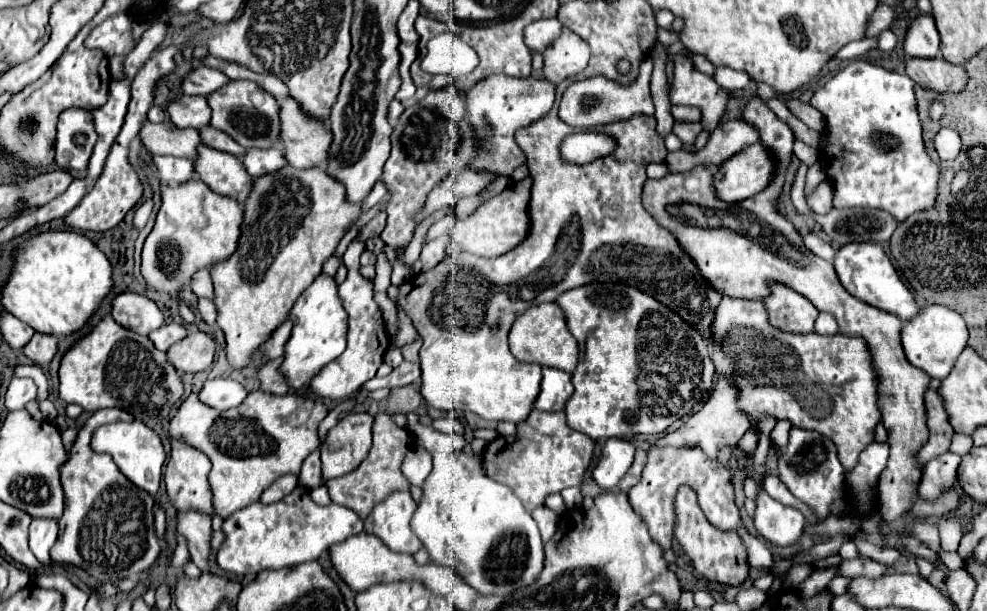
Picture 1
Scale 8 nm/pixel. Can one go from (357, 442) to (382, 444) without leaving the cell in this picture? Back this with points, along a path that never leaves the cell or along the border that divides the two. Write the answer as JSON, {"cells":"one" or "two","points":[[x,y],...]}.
{"cells":"two","points":[[326,484],[331,479],[337,479],[337,477],[351,473],[367,458],[372,447],[374,415]]}

